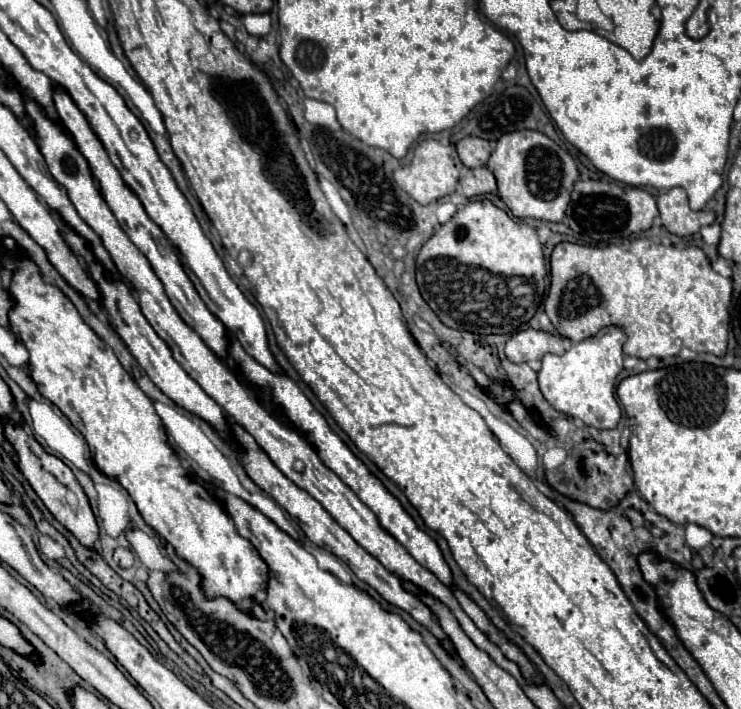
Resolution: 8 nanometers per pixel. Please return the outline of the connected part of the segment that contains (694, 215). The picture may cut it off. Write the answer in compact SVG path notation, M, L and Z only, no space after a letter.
M670 188L670 190L662 192L656 200L658 200L662 224L666 226L668 232L672 232L676 236L692 236L704 224L714 222L714 212L710 212L710 210L694 212L688 206L688 198L682 188Z

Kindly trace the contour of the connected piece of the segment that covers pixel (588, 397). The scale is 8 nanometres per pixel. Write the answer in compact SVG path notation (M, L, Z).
M616 326L606 330L608 332L602 332L602 336L572 344L572 348L560 356L546 354L542 358L542 370L538 372L540 390L552 408L572 418L580 418L586 426L594 428L614 428L620 420L620 406L614 398L614 388L622 370L622 346L626 334Z

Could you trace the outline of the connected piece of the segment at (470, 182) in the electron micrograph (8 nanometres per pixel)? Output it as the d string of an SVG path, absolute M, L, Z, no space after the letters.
M486 166L464 170L458 182L458 192L466 198L480 194L496 194L496 178Z

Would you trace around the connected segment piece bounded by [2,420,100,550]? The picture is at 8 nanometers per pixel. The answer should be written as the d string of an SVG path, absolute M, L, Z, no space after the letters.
M2 420L2 422L4 422L4 436L6 436L6 440L12 442L12 446L18 454L18 468L26 476L26 480L30 482L34 492L40 496L40 500L46 504L46 508L52 512L52 516L62 526L66 526L80 540L82 546L86 546L90 550L96 550L96 542L100 540L96 516L90 508L88 496L84 494L82 486L78 484L74 472L60 458L48 454L30 432L26 432L24 428L20 428L16 424L10 424L6 420Z

